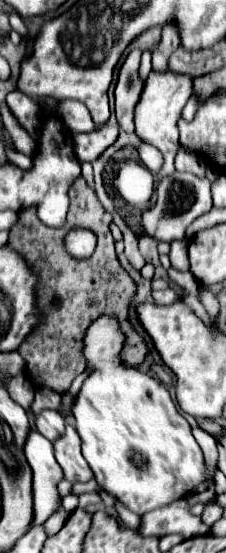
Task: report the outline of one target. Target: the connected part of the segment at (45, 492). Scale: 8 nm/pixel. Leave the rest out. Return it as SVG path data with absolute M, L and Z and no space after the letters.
M30 431L24 445L26 461L32 469L33 510L32 527L42 525L58 507L57 483L62 480L60 465L52 453L52 443L38 431Z

